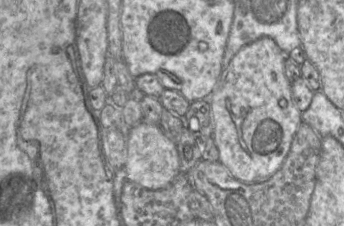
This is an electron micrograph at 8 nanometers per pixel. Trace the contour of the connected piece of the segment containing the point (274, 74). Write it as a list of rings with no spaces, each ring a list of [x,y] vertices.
[[[263,37],[240,49],[223,69],[216,86],[206,101],[211,106],[214,122],[212,139],[219,151],[219,162],[231,175],[244,183],[258,183],[267,180],[283,164],[302,123],[302,113],[296,108],[292,98],[292,84],[284,70],[285,54],[268,37]]]

